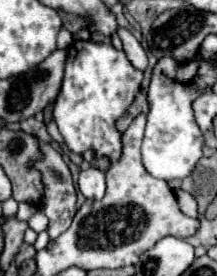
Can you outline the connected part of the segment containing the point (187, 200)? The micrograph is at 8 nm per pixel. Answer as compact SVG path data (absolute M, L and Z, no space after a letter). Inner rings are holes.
M178 189L176 191L176 199L178 199L178 207L184 215L188 217L198 217L198 205L196 205L196 199L188 193L188 191L182 191Z

